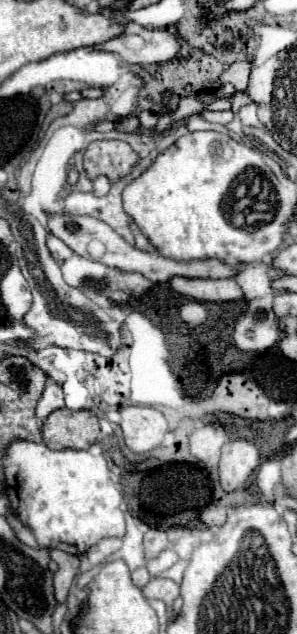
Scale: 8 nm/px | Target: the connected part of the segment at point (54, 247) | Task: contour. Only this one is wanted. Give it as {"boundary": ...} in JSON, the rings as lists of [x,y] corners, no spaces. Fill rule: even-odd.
{"boundary":[[[54,235],[48,237],[48,249],[50,249],[50,253],[52,253],[54,259],[68,259],[68,257],[72,257],[72,253],[74,253],[64,241],[60,241],[60,239],[54,237]]]}

